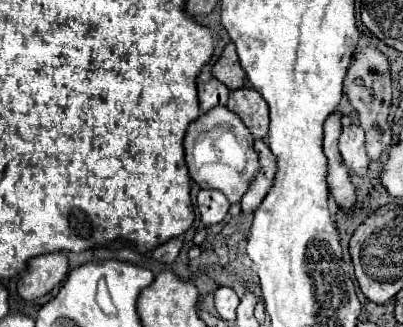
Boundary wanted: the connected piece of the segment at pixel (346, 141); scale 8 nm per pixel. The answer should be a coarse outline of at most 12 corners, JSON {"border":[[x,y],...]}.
{"border":[[358,125],[342,129],[338,139],[346,167],[368,173],[364,131]]}

